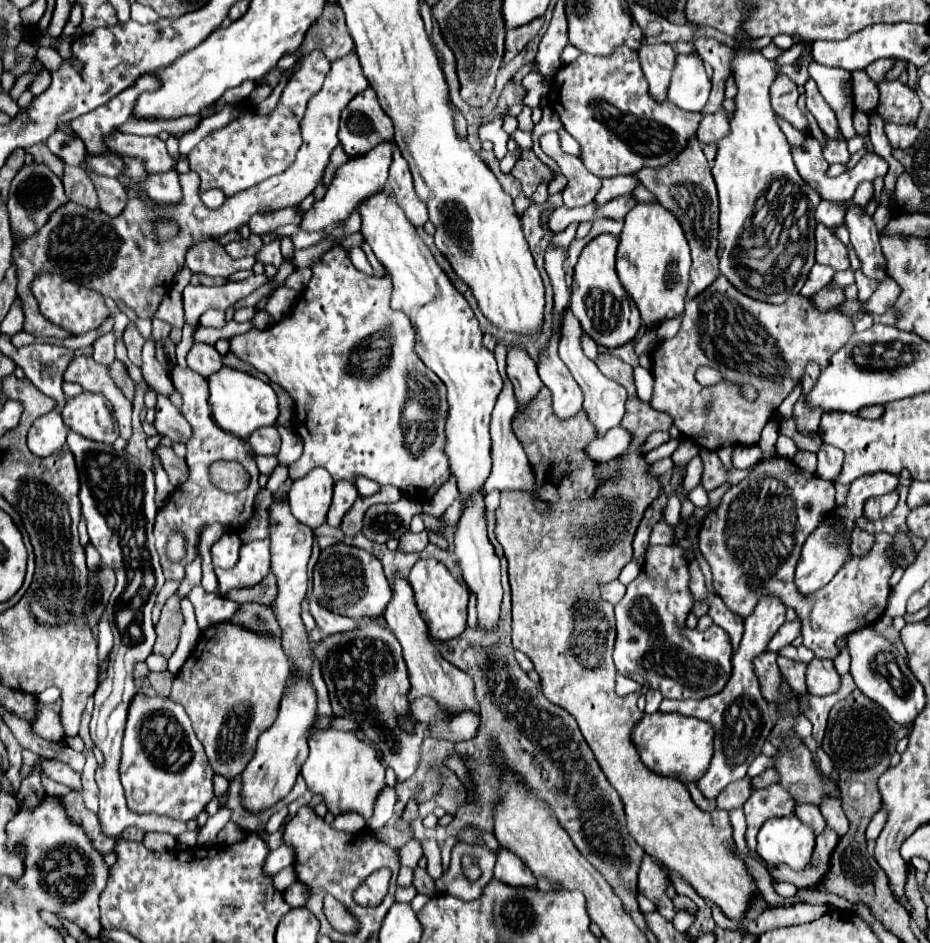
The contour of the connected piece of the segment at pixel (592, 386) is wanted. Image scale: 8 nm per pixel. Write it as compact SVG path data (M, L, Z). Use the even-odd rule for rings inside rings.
M568 310L564 314L564 320L562 320L562 338L560 338L560 358L564 360L564 364L570 368L572 376L576 378L576 382L582 386L584 390L584 410L588 412L588 418L590 422L596 426L598 430L598 436L604 436L606 430L610 430L612 426L618 426L622 416L624 416L624 402L626 402L626 390L624 386L612 382L610 378L606 378L598 366L588 360L580 348L580 336L582 336L582 326L580 322L574 318L574 314Z

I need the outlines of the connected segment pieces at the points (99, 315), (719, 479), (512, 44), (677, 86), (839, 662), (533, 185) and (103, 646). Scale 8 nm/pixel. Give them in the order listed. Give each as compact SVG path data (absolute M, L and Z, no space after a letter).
M42 272L32 280L30 288L32 288L34 298L38 300L38 308L40 308L42 316L46 320L50 320L52 324L64 328L70 334L84 334L84 332L96 330L110 316L110 310L98 292L94 292L94 290L90 290L78 282L68 282L66 278L62 278L58 274Z
M702 448L699 455L704 464L704 472L700 484L708 492L718 488L718 486L722 486L722 484L738 484L750 475L750 472L752 472L755 466L752 465L750 468L744 470L735 468L726 470L716 452Z
M538 18L538 20L530 22L530 24L526 24L526 26L520 26L520 30L514 28L514 30L506 32L506 52L504 52L502 66L506 66L538 34L538 30L542 28L542 22L544 20Z
M676 56L676 68L668 88L668 100L672 104L688 112L700 112L710 86L710 78L700 56Z
M847 645L843 648L840 654L834 659L834 666L842 677L850 671L850 654Z
M526 150L526 152L522 152L522 158L512 168L512 176L516 180L520 180L522 192L528 198L532 198L532 194L538 188L540 180L544 180L544 178L552 180L554 178L554 172L540 158L536 158L536 154L532 150Z
M106 616L100 618L96 626L96 634L98 634L98 656L100 656L100 662L104 662L106 654L112 648L112 630L110 630L110 622Z

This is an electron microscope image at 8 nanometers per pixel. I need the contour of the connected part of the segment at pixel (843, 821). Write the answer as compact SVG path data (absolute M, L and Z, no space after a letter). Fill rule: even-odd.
M824 796L820 812L822 812L826 824L832 826L840 836L844 836L848 832L848 818L846 818L846 814L842 810L840 796Z

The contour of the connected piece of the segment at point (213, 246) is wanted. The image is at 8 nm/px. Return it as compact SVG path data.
M208 238L208 240L200 240L188 248L184 266L190 268L192 274L228 278L236 270L252 270L254 262L256 262L256 258L252 258L252 256L240 258L240 260L230 258L218 240Z

